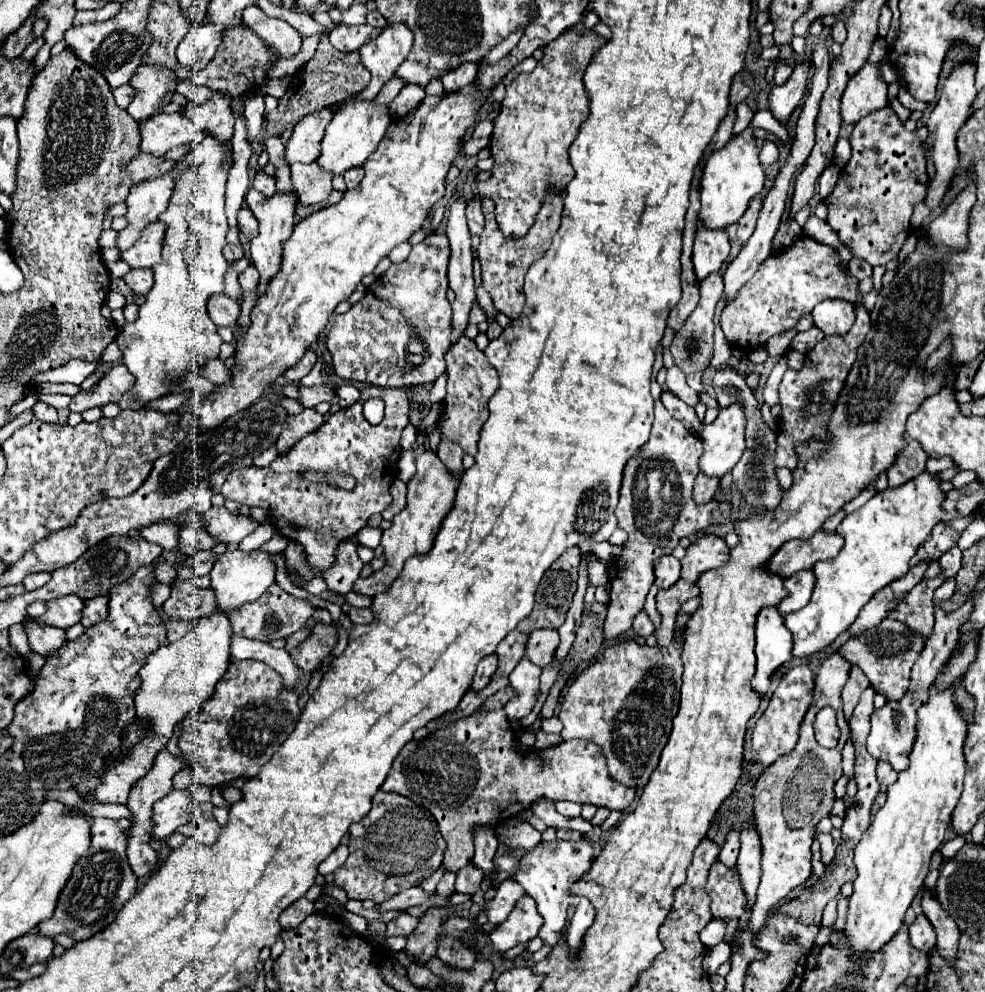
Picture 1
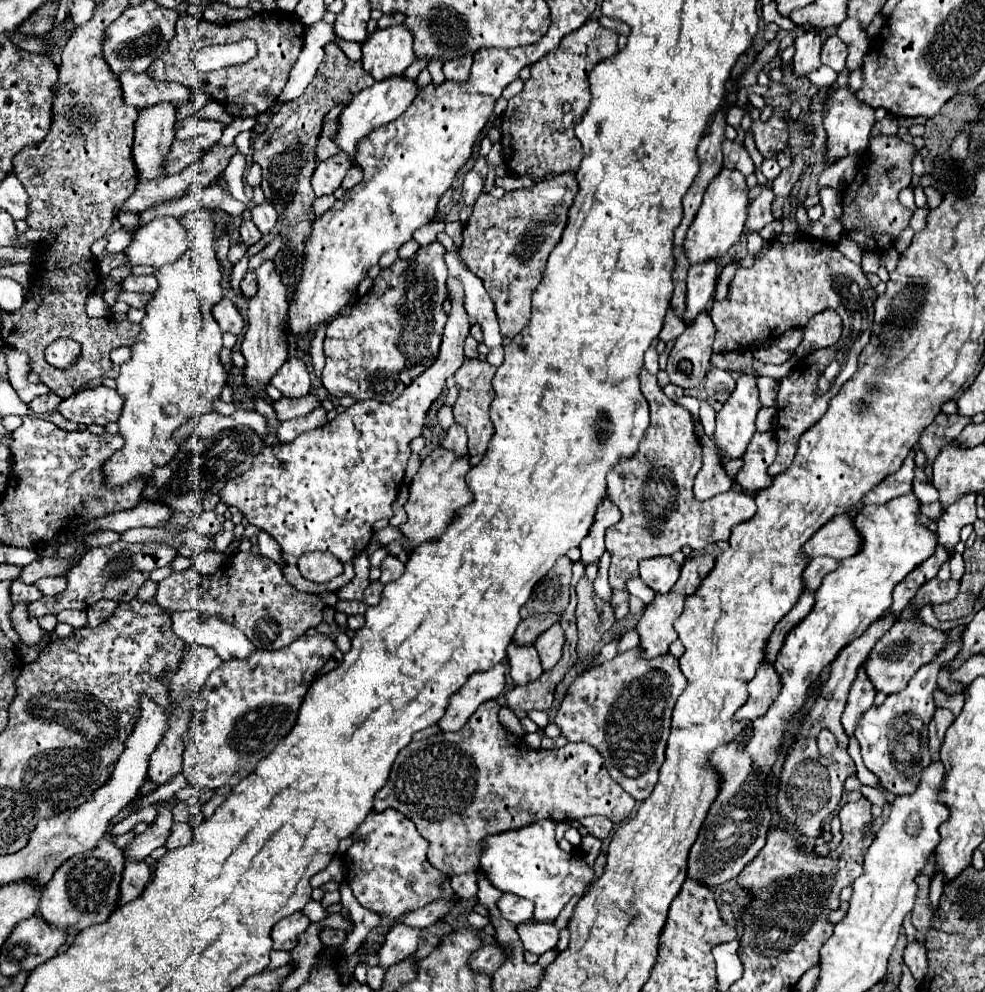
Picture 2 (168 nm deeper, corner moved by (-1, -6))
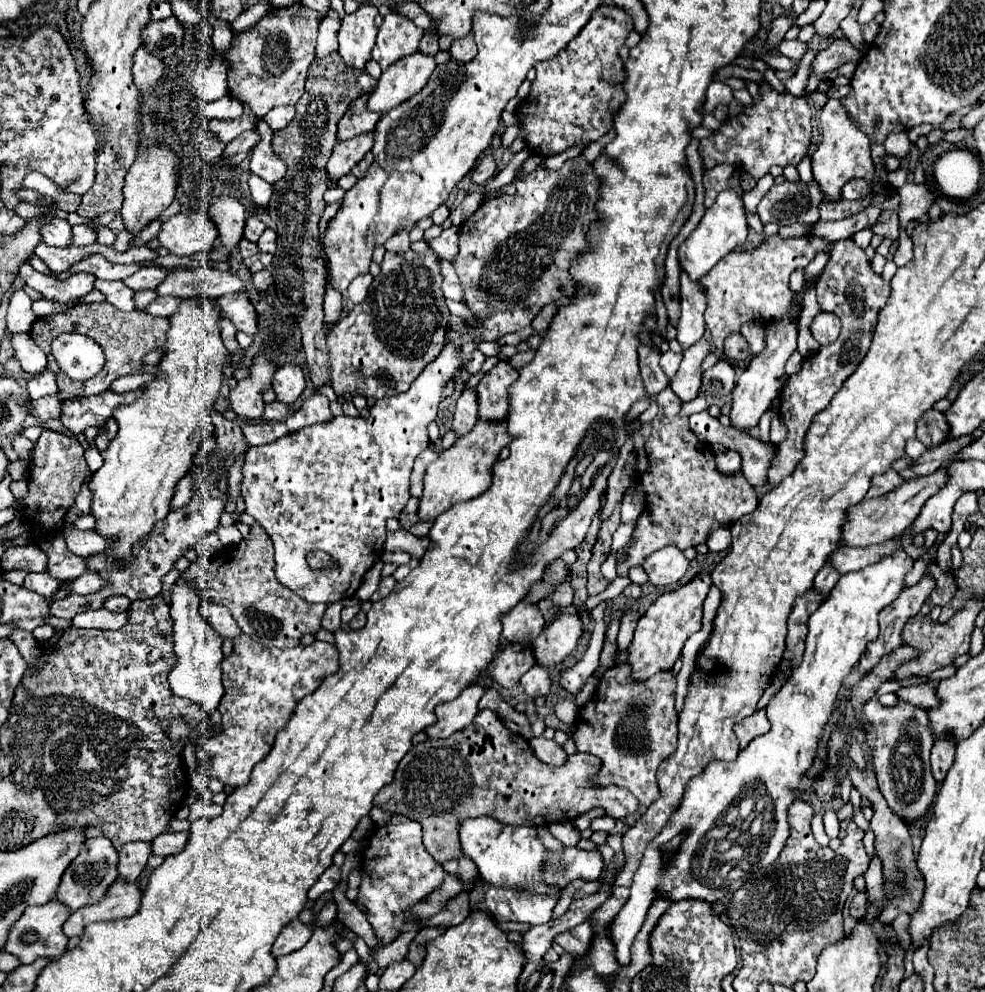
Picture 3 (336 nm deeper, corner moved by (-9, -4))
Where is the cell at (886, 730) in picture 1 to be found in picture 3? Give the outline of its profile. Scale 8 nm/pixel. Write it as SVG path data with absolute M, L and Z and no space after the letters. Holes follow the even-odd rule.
M871 699L865 705L865 717L869 721L865 741L873 755L871 761L879 781L879 791L883 793L891 811L895 811L895 815L903 819L903 823L915 825L919 819L925 817L937 791L937 783L931 775L929 765L933 737L929 731L927 711L903 701L899 701L895 707L883 707L879 699Z

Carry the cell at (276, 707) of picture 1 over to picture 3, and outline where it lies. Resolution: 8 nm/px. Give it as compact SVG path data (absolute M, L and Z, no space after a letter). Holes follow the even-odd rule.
M239 635L239 639L233 639L233 653L229 657L223 657L221 673L223 673L223 687L225 695L219 703L219 711L223 715L223 733L209 737L197 745L197 763L199 771L207 777L215 777L225 785L241 787L247 783L251 769L269 755L273 747L275 735L285 727L289 721L295 705L309 693L313 693L321 681L335 673L339 669L339 657L331 643L313 641L311 645L303 647L291 647L291 649L277 649L277 647L263 647L255 643L247 635Z

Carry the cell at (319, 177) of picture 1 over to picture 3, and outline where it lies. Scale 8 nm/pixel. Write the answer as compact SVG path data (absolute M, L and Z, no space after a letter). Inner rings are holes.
M373 131L361 133L359 137L353 137L349 141L339 141L333 147L333 153L327 163L327 175L333 181L339 181L339 177L347 175L373 147Z

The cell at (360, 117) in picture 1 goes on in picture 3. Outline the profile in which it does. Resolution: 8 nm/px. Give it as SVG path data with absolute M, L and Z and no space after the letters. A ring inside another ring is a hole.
M421 51L399 59L395 65L383 71L377 87L369 95L369 109L387 113L389 109L397 107L425 87L435 67L435 57L423 55Z

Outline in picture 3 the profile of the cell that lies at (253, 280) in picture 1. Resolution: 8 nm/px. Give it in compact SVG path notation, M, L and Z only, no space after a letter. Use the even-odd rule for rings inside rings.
M263 269L263 271L259 271L259 273L253 275L253 287L255 287L259 293L267 291L267 287L269 287L271 283L273 283L273 275L271 275L269 269Z

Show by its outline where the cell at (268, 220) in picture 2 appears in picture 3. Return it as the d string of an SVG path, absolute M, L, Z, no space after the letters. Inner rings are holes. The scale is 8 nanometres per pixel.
M265 229L265 233L257 241L257 247L263 253L275 253L275 241L277 241L277 233L273 229Z

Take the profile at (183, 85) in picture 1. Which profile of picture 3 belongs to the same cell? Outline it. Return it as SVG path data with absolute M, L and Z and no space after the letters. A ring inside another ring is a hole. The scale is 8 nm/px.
M139 47L133 55L133 83L141 91L149 91L163 75L163 61L151 55L145 47Z

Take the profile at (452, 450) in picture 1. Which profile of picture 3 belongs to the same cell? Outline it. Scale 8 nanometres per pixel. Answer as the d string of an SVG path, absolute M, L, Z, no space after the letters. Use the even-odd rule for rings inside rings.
M465 387L457 399L457 409L453 415L453 431L457 435L467 435L477 423L477 395L475 387Z

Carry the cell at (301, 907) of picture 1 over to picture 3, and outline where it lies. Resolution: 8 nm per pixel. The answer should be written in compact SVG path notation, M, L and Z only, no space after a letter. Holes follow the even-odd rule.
M299 919L291 921L289 925L283 927L283 931L279 933L277 941L273 943L273 955L281 957L281 955L289 955L293 951L297 951L299 947L303 947L311 937L311 927L303 925Z

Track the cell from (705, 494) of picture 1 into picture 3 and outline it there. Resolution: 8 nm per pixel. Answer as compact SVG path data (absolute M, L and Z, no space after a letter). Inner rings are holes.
M731 449L717 455L715 461L717 461L719 471L725 473L725 475L733 475L733 473L737 473L741 469L741 455L737 451L731 451Z

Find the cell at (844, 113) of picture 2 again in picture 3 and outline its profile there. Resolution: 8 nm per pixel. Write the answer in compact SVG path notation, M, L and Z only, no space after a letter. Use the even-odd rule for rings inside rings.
M829 99L827 105L821 109L819 117L821 125L821 143L817 151L811 157L813 167L813 179L819 183L819 189L825 197L825 201L835 203L841 201L841 187L851 179L873 179L875 165L871 161L871 145L865 133L861 133L855 123L849 119L847 111L839 103L839 99Z

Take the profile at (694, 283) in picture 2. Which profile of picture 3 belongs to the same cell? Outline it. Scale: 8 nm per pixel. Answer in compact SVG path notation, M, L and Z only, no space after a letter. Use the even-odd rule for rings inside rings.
M681 273L681 317L677 321L677 343L685 351L687 347L695 345L703 333L705 333L705 321L703 321L703 311L705 311L705 295L701 287L687 277L687 273Z

